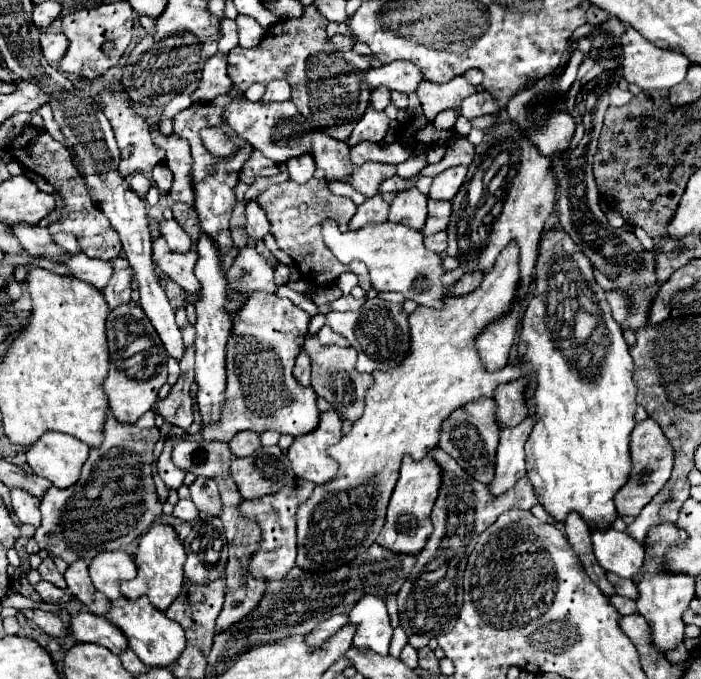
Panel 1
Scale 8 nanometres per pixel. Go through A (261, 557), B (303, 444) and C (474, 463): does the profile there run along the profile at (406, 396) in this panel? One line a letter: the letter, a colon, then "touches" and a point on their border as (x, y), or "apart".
A: touches (296, 524)
B: touches (333, 459)
C: touches (455, 410)

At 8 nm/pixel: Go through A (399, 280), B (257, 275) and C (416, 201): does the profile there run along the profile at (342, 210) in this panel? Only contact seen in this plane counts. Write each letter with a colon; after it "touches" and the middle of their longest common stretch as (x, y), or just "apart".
A: touches (335, 256)
B: apart
C: apart

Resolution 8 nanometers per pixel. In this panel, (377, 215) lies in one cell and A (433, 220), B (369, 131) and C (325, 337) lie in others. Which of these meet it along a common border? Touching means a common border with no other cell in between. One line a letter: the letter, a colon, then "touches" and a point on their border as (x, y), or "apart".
A: apart
B: apart
C: apart

